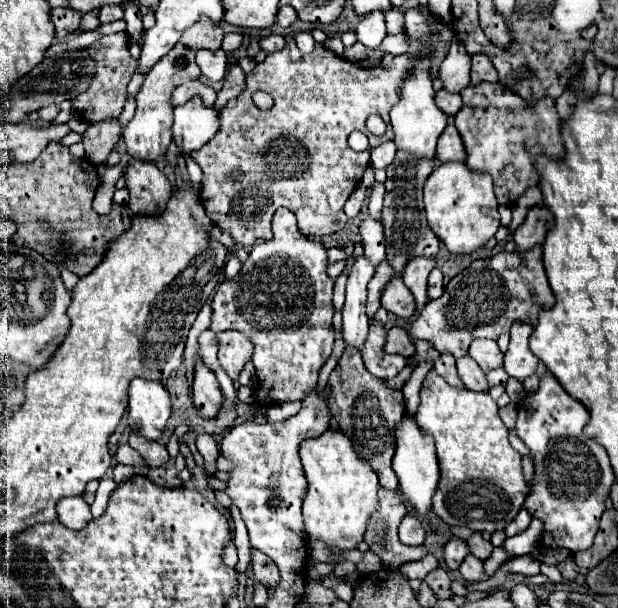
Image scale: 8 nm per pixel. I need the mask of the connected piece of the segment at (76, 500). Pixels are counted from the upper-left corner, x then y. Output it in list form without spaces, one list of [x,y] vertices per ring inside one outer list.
[[[64,497],[62,501],[58,501],[58,517],[60,523],[64,523],[70,529],[84,529],[84,525],[92,519],[90,515],[90,505],[80,497]]]

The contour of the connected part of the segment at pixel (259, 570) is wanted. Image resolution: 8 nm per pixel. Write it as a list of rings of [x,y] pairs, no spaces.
[[[252,549],[252,563],[254,563],[256,581],[262,583],[266,589],[276,589],[280,583],[280,571],[274,565],[274,561],[268,555]]]

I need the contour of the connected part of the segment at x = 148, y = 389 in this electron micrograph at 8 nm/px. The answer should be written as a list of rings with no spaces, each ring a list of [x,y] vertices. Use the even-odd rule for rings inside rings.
[[[132,379],[128,395],[128,425],[132,431],[146,439],[158,439],[170,417],[170,397],[164,385],[160,381]]]

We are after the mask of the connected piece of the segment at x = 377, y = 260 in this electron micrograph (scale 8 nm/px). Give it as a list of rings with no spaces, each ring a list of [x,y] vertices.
[[[364,211],[362,221],[360,221],[360,237],[364,245],[364,257],[378,267],[386,259],[386,249],[384,249],[384,225],[380,219],[370,217],[368,211]]]

